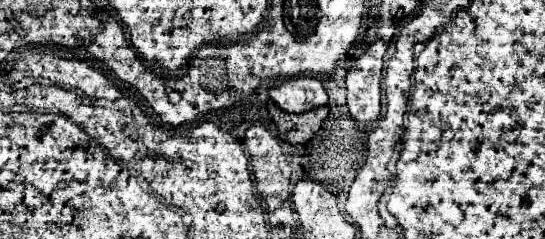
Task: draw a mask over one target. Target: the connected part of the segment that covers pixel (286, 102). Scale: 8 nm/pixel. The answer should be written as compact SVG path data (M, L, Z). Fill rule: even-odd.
M312 77L284 81L282 85L270 89L270 97L286 113L306 113L328 103L322 83Z

